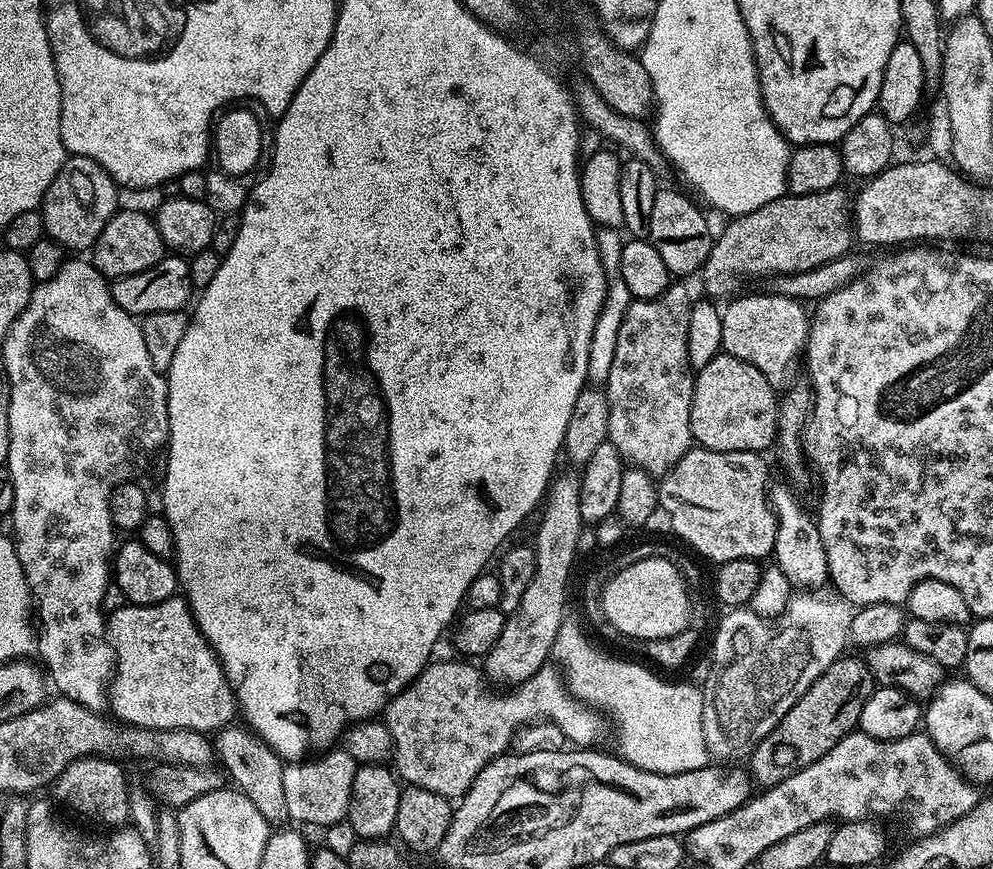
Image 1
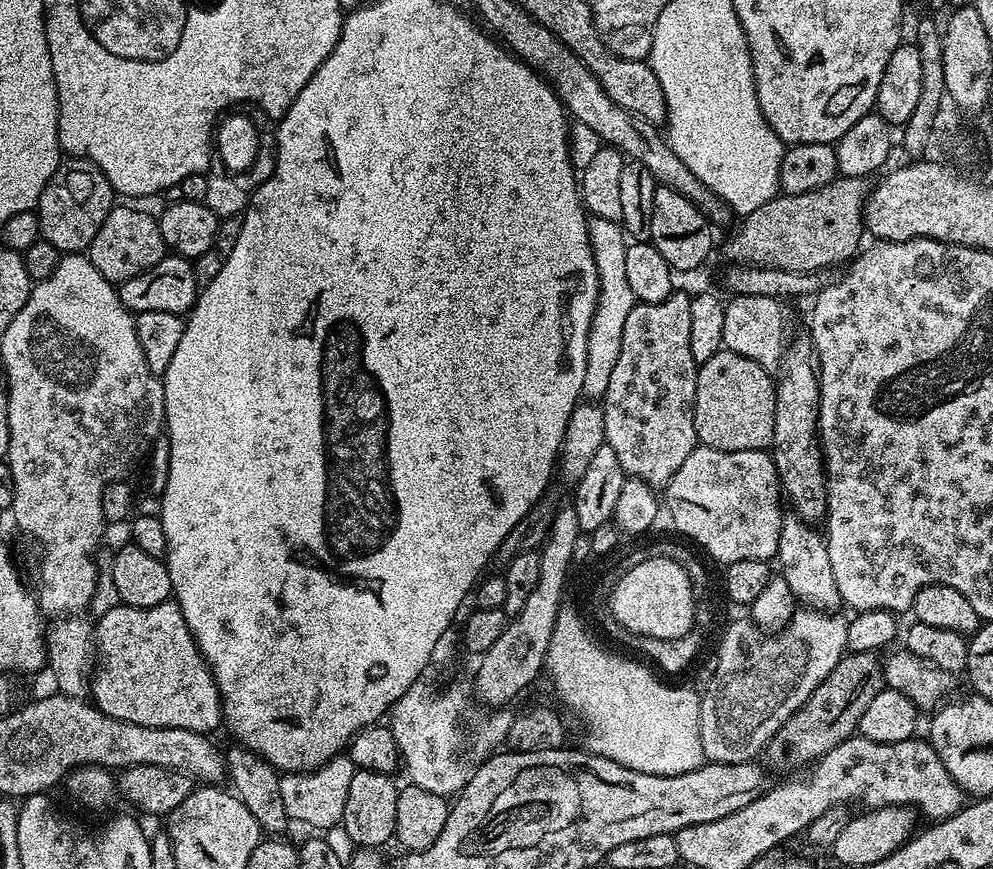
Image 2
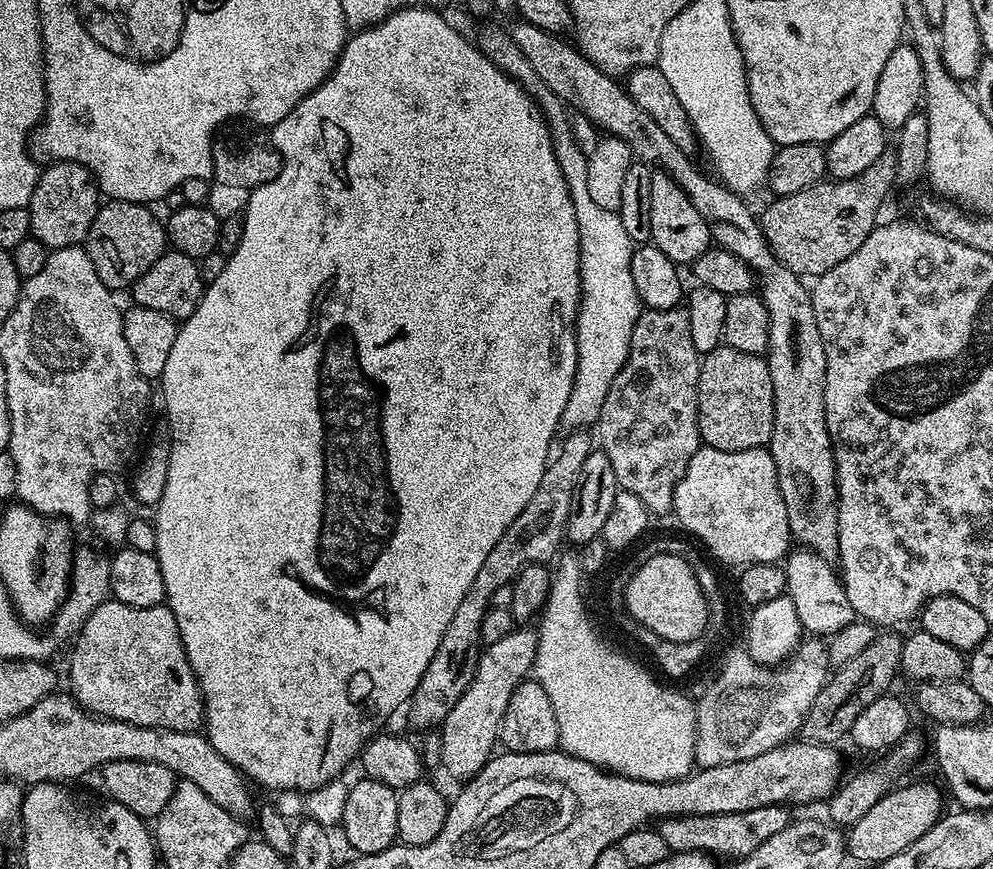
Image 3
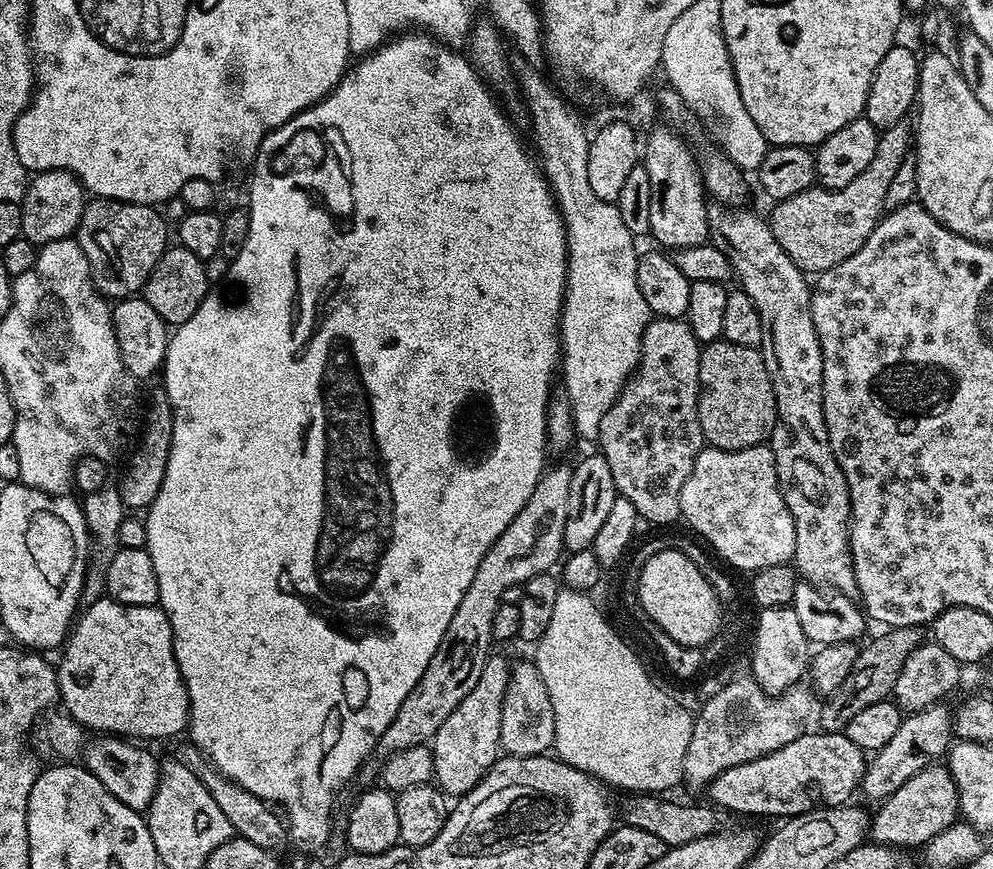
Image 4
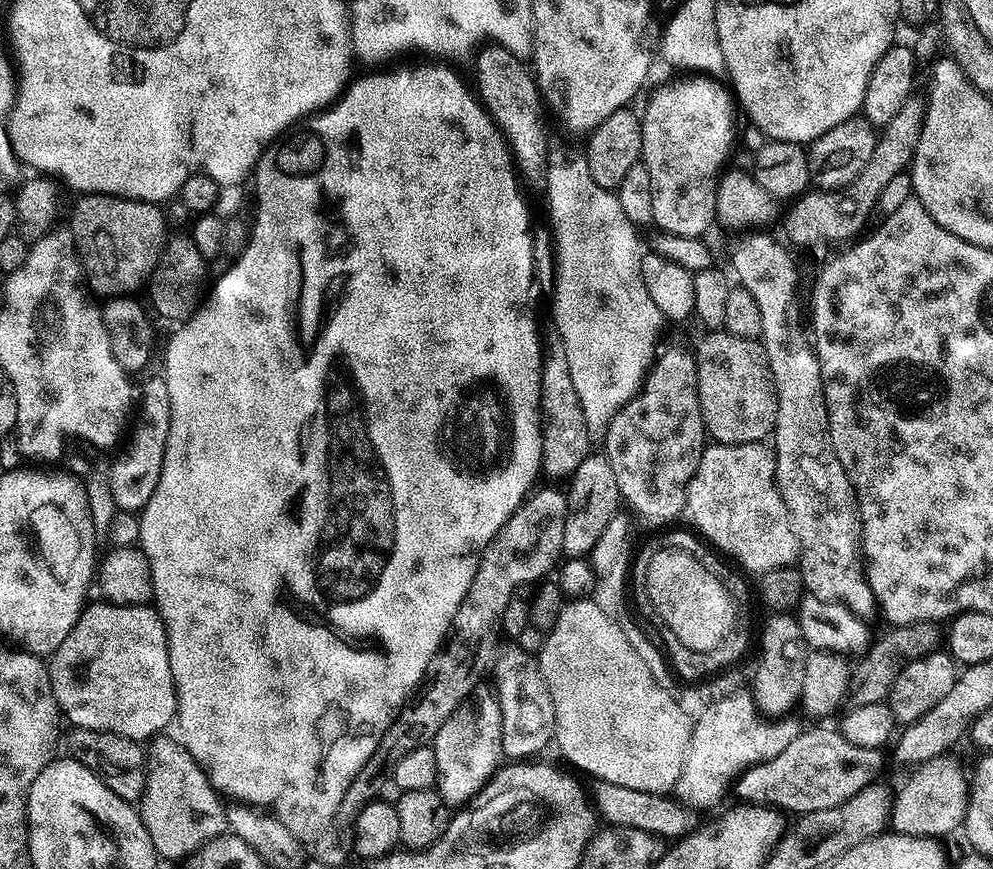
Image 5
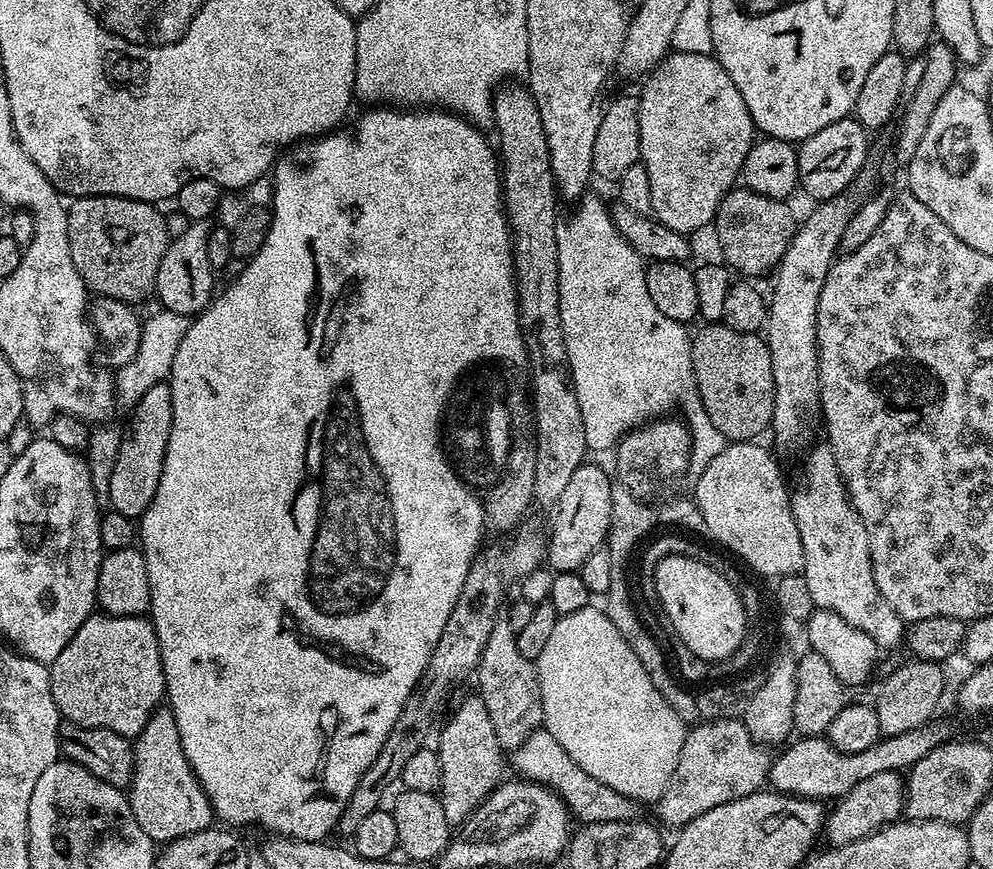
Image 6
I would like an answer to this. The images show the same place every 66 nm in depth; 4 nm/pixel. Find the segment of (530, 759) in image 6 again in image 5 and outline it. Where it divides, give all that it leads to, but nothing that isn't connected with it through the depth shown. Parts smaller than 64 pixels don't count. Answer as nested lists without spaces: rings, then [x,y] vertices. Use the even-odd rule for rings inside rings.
[[[593,779],[586,792],[597,817],[608,826],[626,826],[634,830],[646,830],[650,834],[672,842],[687,836],[698,826],[697,809],[685,808],[671,795],[646,794],[646,790],[630,790],[630,786],[618,786],[618,782]]]

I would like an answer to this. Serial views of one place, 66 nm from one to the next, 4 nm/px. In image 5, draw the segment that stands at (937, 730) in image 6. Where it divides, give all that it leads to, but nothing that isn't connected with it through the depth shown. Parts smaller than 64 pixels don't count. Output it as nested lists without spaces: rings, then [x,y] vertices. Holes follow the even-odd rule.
[[[805,727],[782,750],[766,762],[748,769],[734,786],[736,800],[745,804],[762,804],[785,813],[803,814],[842,806],[846,798],[854,798],[858,790],[877,783],[884,768],[885,753],[870,746],[854,746],[835,727]]]

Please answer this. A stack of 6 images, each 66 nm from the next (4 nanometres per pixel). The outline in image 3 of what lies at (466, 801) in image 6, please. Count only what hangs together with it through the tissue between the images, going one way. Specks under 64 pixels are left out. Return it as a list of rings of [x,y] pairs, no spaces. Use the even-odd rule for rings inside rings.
[[[516,626],[513,627],[510,634],[506,634],[506,638],[501,638],[499,642],[487,645],[481,651],[478,658],[478,666],[474,670],[474,678],[470,682],[470,686],[466,690],[466,694],[462,694],[462,698],[458,698],[458,702],[454,702],[454,710],[450,710],[450,714],[446,714],[444,723],[439,725],[440,732],[440,760],[444,763],[444,768],[459,782],[467,782],[473,776],[477,776],[489,760],[494,755],[492,747],[498,744],[500,728],[503,722],[503,716],[507,712],[510,704],[510,698],[515,692],[515,688],[529,679],[530,673],[533,671],[536,663],[536,651],[538,650],[538,632],[532,626]]]

